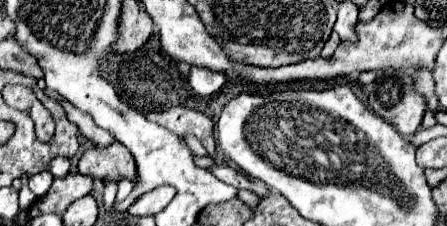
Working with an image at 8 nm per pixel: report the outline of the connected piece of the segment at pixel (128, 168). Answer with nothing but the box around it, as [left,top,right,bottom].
[77,142,135,182]

